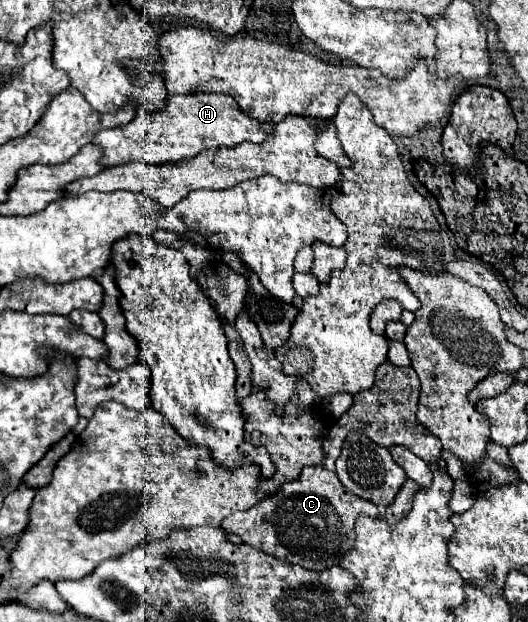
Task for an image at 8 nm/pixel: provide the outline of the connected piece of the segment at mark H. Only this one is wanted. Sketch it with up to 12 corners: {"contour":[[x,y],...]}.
{"contour":[[174,94],[100,130],[100,164],[168,164],[262,142],[226,94]]}

